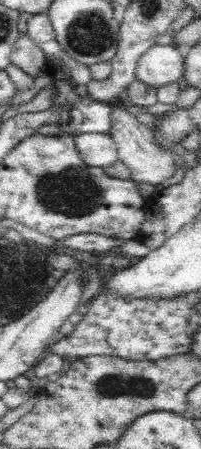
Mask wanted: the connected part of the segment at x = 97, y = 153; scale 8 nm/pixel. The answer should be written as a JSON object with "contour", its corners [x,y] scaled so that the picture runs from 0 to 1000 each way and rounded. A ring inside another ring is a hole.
{"contour":[[[413,296],[368,301],[383,336],[413,361],[443,370],[512,376],[592,359],[587,327],[532,296]]]}

